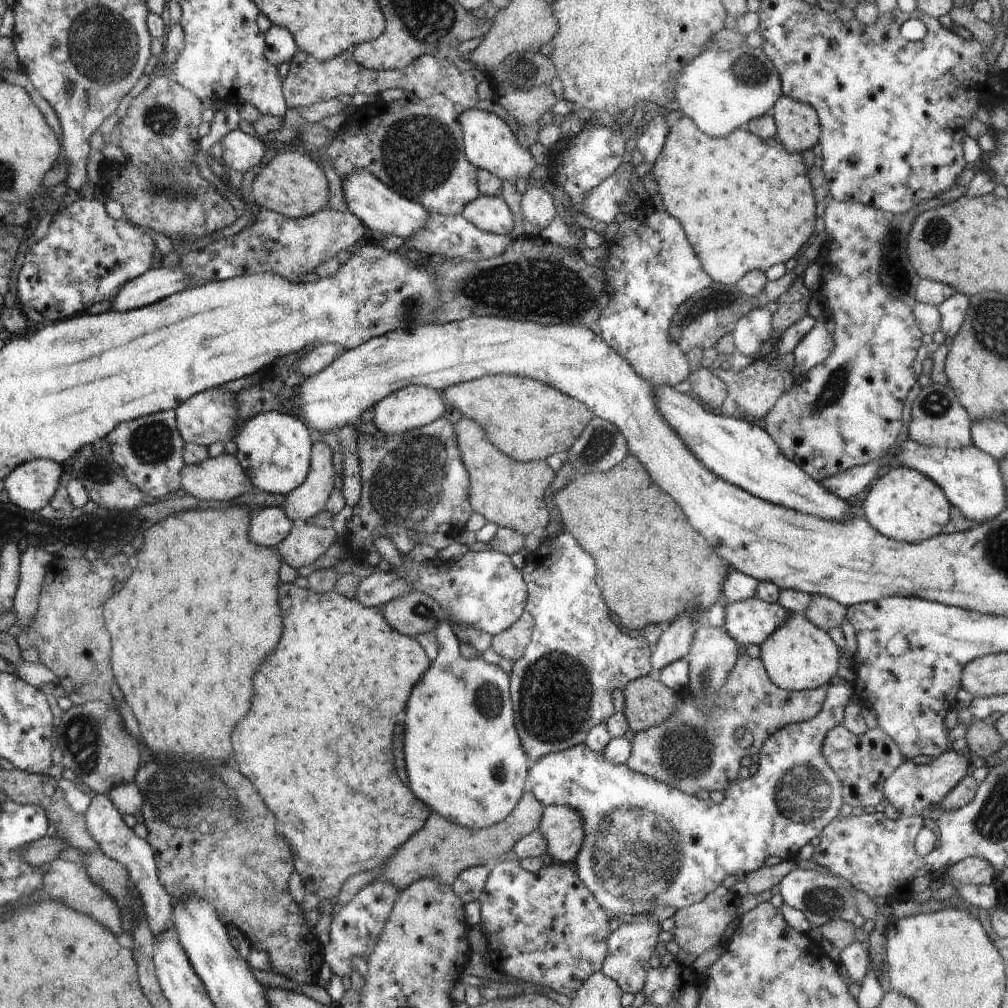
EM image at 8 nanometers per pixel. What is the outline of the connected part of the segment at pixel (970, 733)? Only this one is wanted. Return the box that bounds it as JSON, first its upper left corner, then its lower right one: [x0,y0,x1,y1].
[965,719,1003,760]

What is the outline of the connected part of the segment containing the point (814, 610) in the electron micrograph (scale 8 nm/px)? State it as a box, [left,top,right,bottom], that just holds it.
[805,595,847,633]

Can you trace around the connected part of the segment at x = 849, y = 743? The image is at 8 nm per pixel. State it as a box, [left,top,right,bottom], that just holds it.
[823,724,905,806]

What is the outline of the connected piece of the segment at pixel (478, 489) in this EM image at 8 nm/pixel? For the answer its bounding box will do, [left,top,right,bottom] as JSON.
[455,418,554,536]

